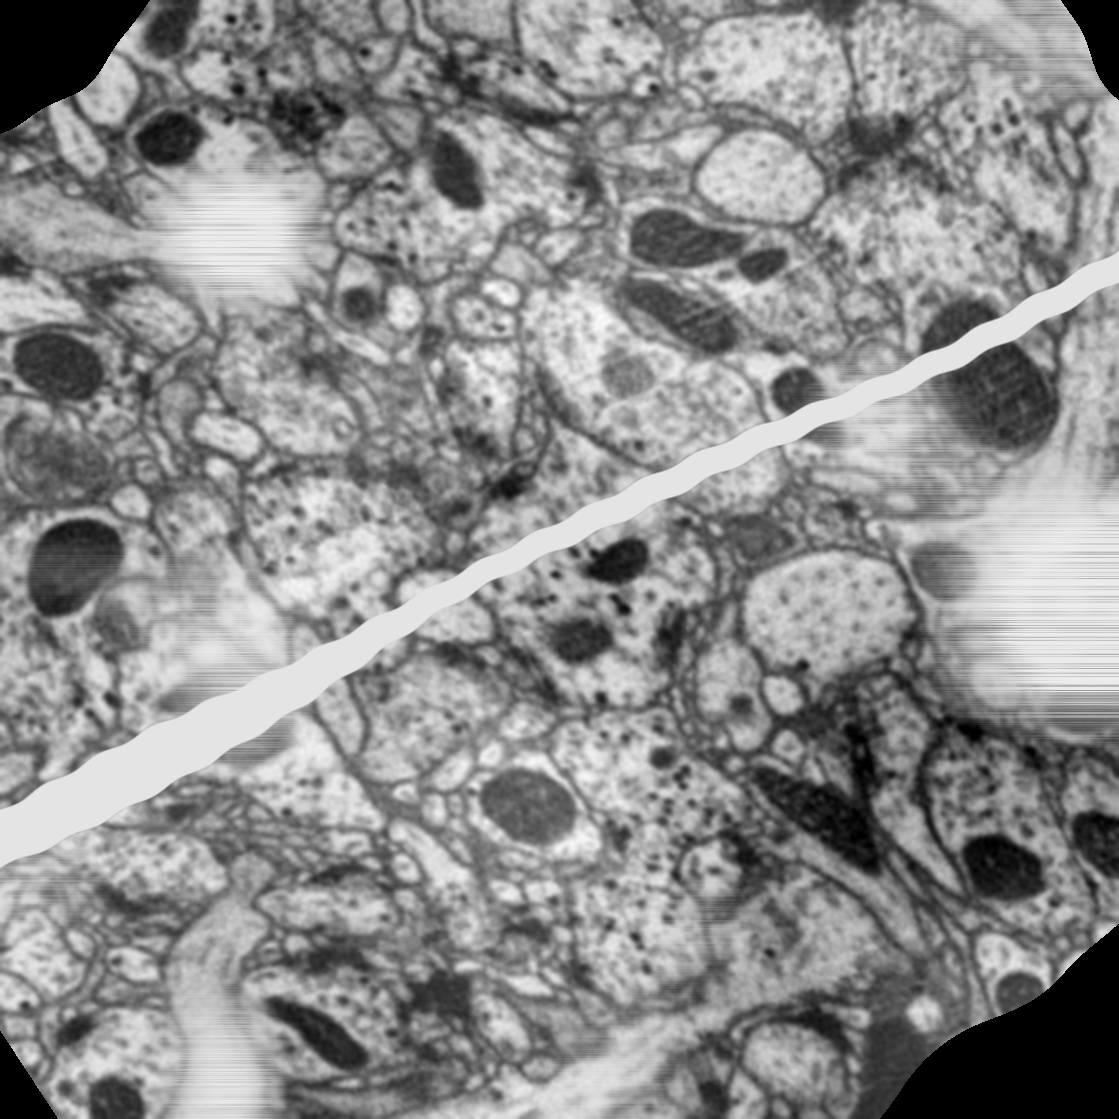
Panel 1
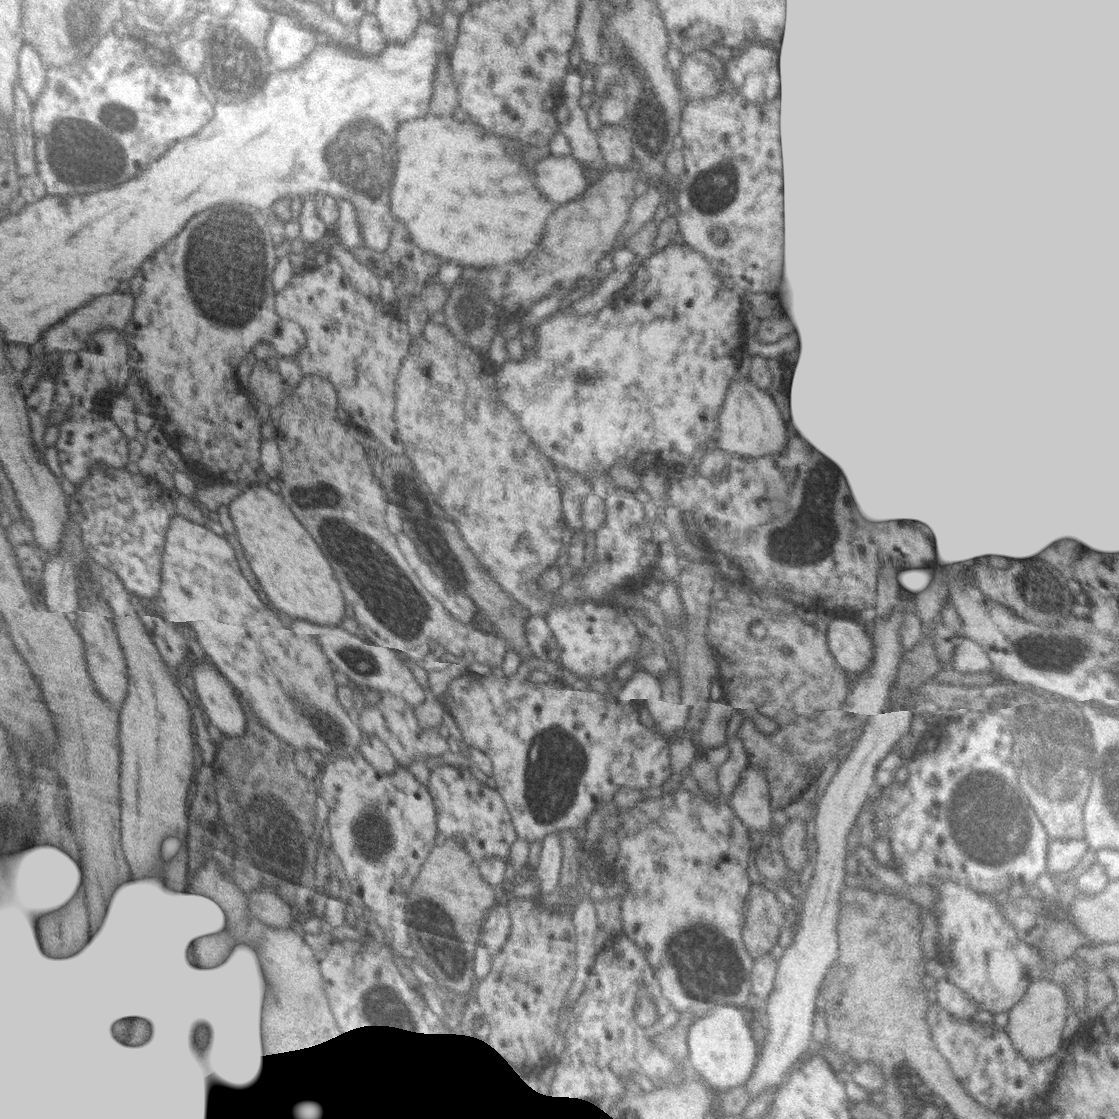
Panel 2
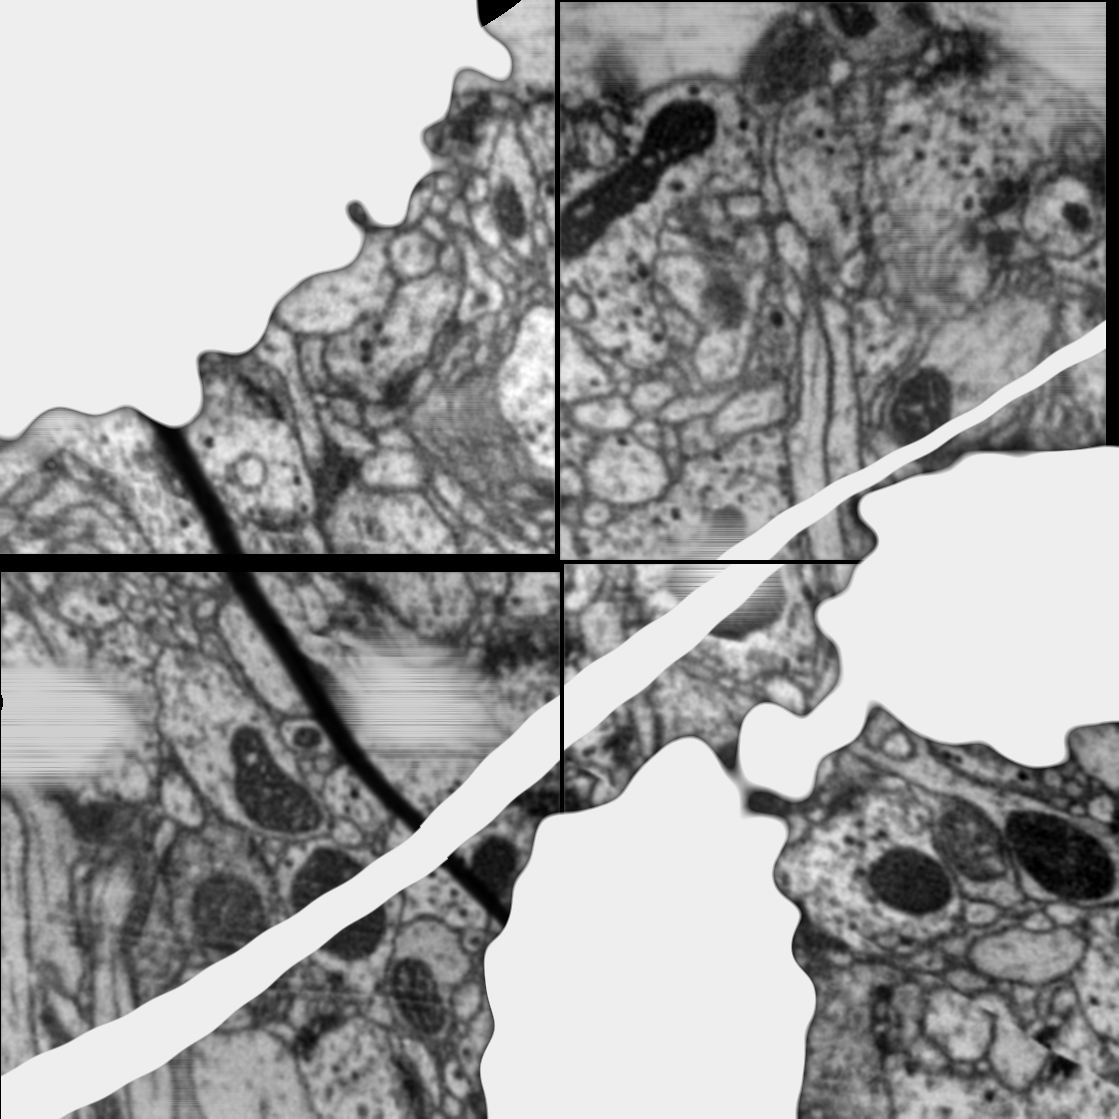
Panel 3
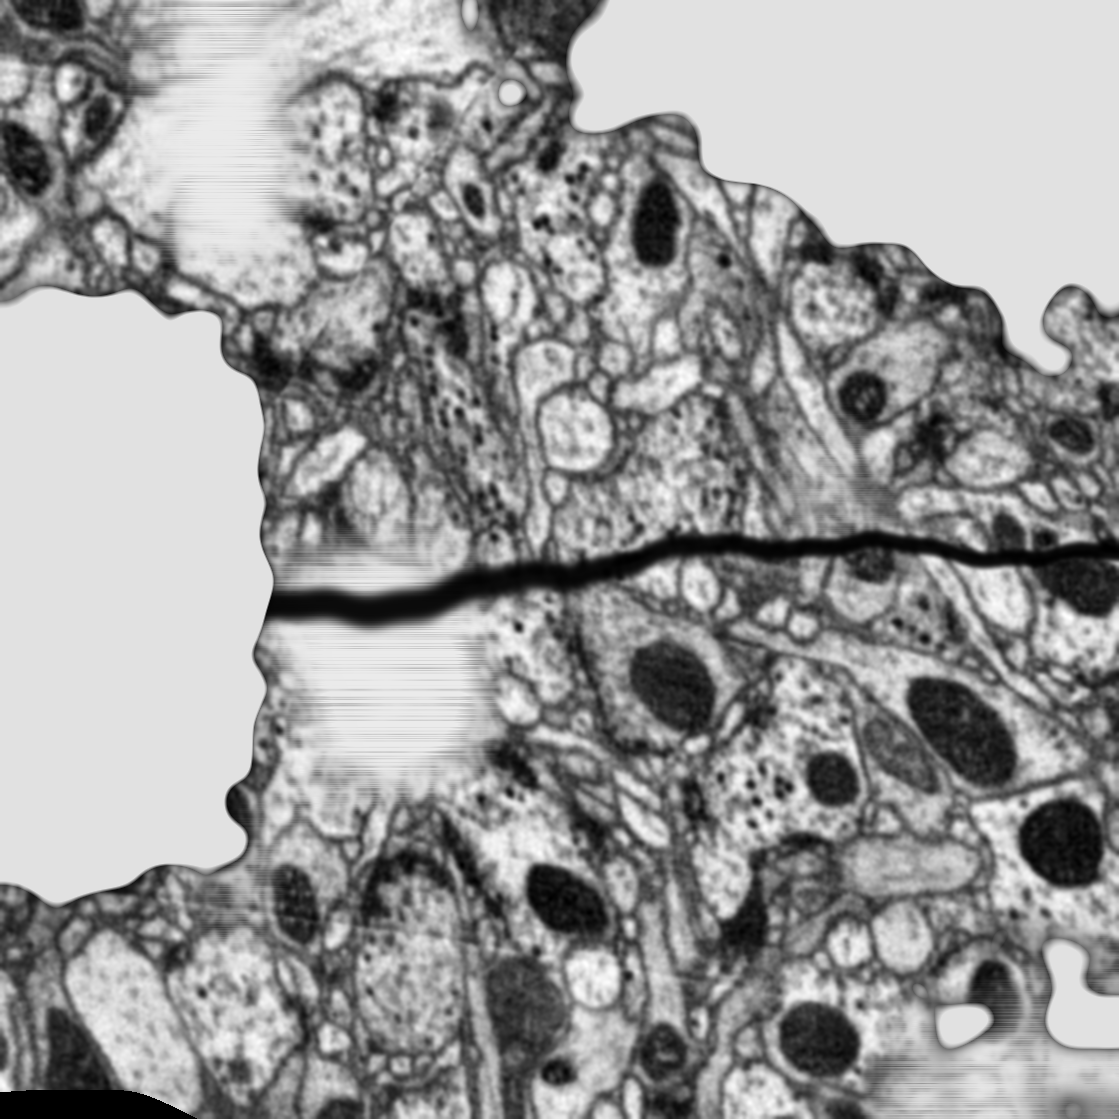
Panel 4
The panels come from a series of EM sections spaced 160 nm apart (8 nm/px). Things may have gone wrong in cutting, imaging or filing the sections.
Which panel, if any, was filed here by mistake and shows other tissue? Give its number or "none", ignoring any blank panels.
none

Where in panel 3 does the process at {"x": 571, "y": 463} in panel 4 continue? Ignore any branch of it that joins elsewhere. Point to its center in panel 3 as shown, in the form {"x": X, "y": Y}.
{"x": 627, "y": 474}

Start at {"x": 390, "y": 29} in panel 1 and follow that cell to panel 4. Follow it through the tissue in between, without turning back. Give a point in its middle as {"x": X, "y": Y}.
{"x": 339, "y": 932}

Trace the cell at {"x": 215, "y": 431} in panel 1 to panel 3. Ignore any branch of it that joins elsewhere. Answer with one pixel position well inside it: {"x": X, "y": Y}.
{"x": 788, "y": 699}

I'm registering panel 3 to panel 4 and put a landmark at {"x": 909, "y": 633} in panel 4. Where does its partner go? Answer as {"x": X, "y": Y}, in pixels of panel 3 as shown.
{"x": 1001, "y": 772}

